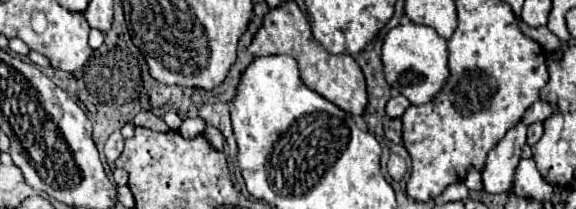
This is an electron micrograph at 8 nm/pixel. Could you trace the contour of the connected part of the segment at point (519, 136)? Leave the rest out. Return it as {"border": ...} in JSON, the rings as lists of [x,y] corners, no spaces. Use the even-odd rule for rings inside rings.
{"border":[[[519,123],[513,131],[507,131],[505,139],[493,147],[481,169],[483,191],[505,193],[513,185],[513,175],[521,159],[521,147],[527,141],[527,127]]]}

